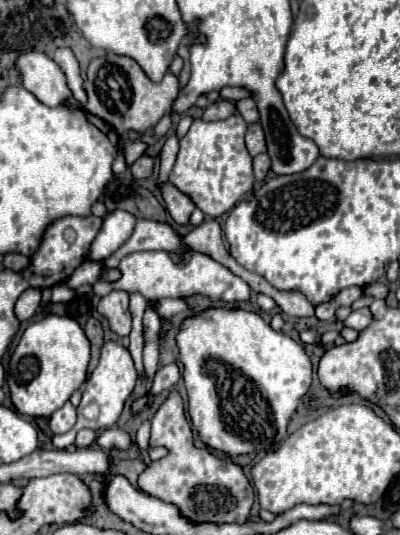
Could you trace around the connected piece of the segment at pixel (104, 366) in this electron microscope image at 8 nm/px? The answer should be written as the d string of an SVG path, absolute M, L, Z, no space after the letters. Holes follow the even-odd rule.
M107 341L103 345L103 349L101 349L101 357L99 357L97 367L93 369L91 377L83 385L83 399L81 399L81 403L77 407L77 423L73 425L71 431L67 431L63 435L55 435L53 437L53 445L57 449L65 449L65 447L73 445L75 433L79 429L83 429L83 427L93 429L93 431L101 431L101 429L113 427L117 423L121 411L123 411L123 405L125 405L127 397L133 393L135 383L137 383L137 373L135 373L133 359L131 359L129 351L121 343ZM59 439L61 439L61 443L57 443Z

